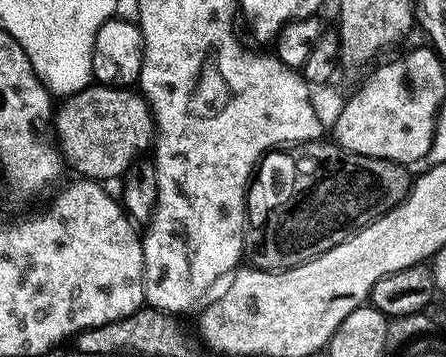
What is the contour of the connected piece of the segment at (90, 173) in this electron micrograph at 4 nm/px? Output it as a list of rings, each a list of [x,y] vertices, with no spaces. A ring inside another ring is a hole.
[[[91,85],[74,95],[65,96],[57,108],[53,128],[56,130],[56,141],[60,146],[62,156],[79,172],[79,176],[95,181],[117,180],[126,174],[129,167],[135,166],[142,154],[149,152],[156,142],[156,124],[154,114],[146,96],[130,87],[103,87]]]

